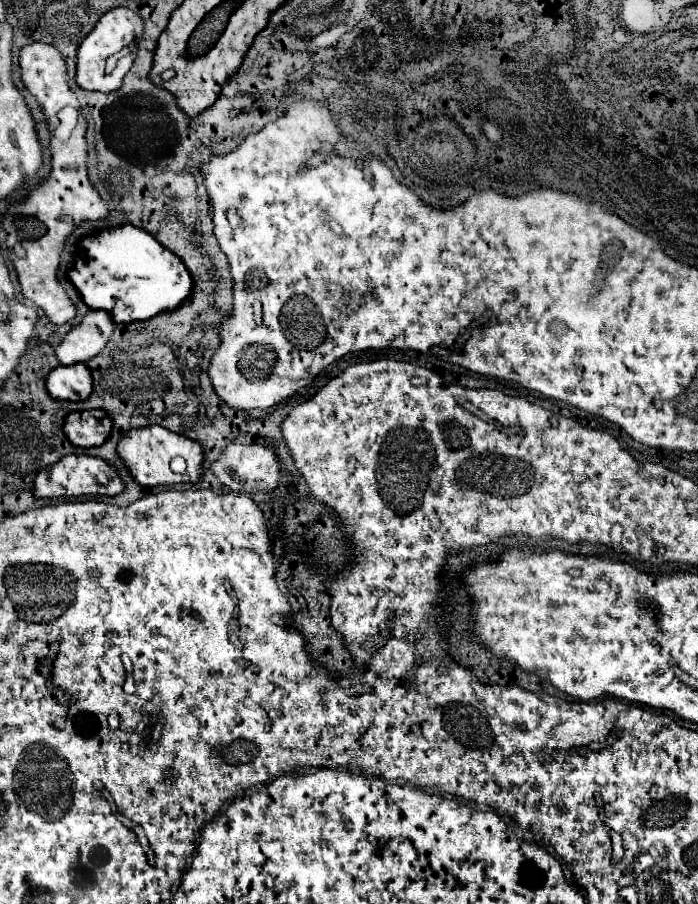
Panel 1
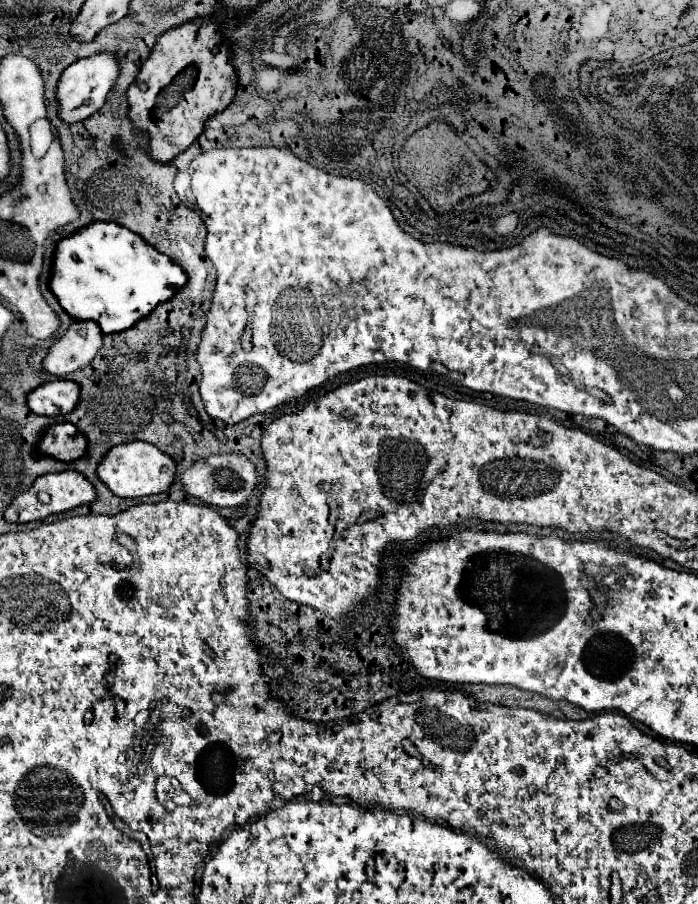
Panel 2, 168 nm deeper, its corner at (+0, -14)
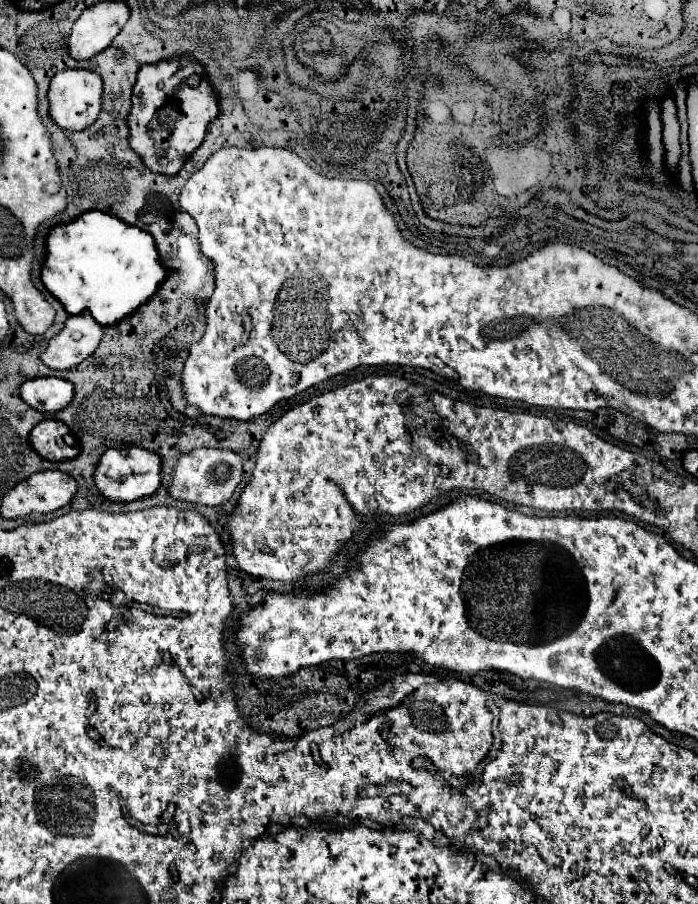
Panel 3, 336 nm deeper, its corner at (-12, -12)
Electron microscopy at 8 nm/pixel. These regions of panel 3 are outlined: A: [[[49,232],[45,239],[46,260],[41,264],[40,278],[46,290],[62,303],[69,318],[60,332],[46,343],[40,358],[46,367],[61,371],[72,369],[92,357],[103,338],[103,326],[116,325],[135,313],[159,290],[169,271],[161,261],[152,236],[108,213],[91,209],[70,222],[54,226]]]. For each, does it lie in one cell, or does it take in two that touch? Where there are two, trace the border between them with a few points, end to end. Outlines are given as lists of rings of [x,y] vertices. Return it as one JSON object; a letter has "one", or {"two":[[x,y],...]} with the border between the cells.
{"A":{"two":[[69,315],[86,311],[102,327]]}}

